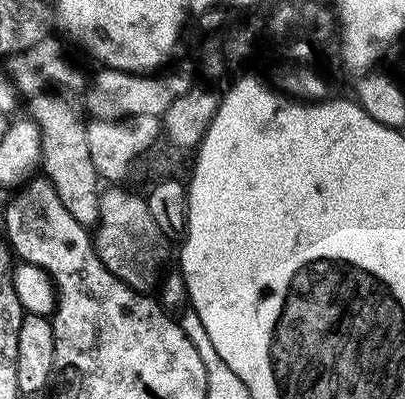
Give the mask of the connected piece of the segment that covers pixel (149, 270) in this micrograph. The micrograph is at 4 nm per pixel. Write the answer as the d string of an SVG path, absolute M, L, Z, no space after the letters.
M121 187L106 188L101 195L101 210L92 239L103 267L107 267L107 271L111 271L111 275L118 277L124 285L138 291L149 291L153 284L157 285L162 280L167 237L159 227L155 227L149 202L144 196L124 193Z

